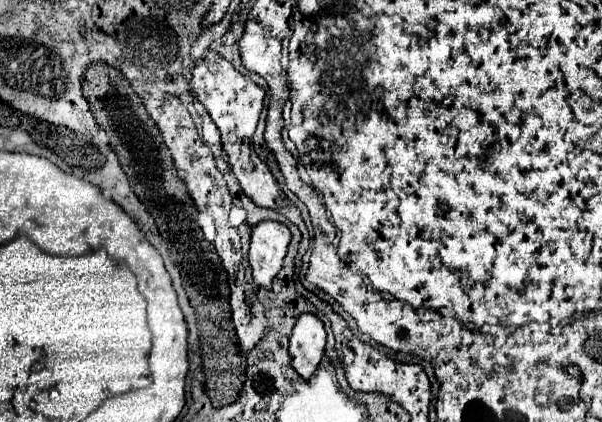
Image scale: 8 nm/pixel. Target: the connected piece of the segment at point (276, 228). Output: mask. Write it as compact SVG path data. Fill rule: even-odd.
M261 221L251 231L249 263L253 269L253 281L265 289L271 287L273 277L283 265L287 245L291 241L289 229L279 221Z

